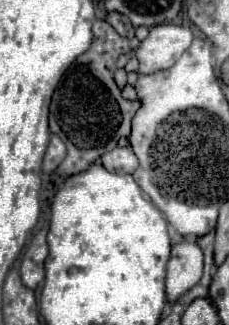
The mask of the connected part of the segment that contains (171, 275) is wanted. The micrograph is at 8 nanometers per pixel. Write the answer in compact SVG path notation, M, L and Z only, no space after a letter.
M191 241L173 245L165 279L167 301L173 305L185 291L189 291L201 279L201 273L203 273L203 253L199 245Z

